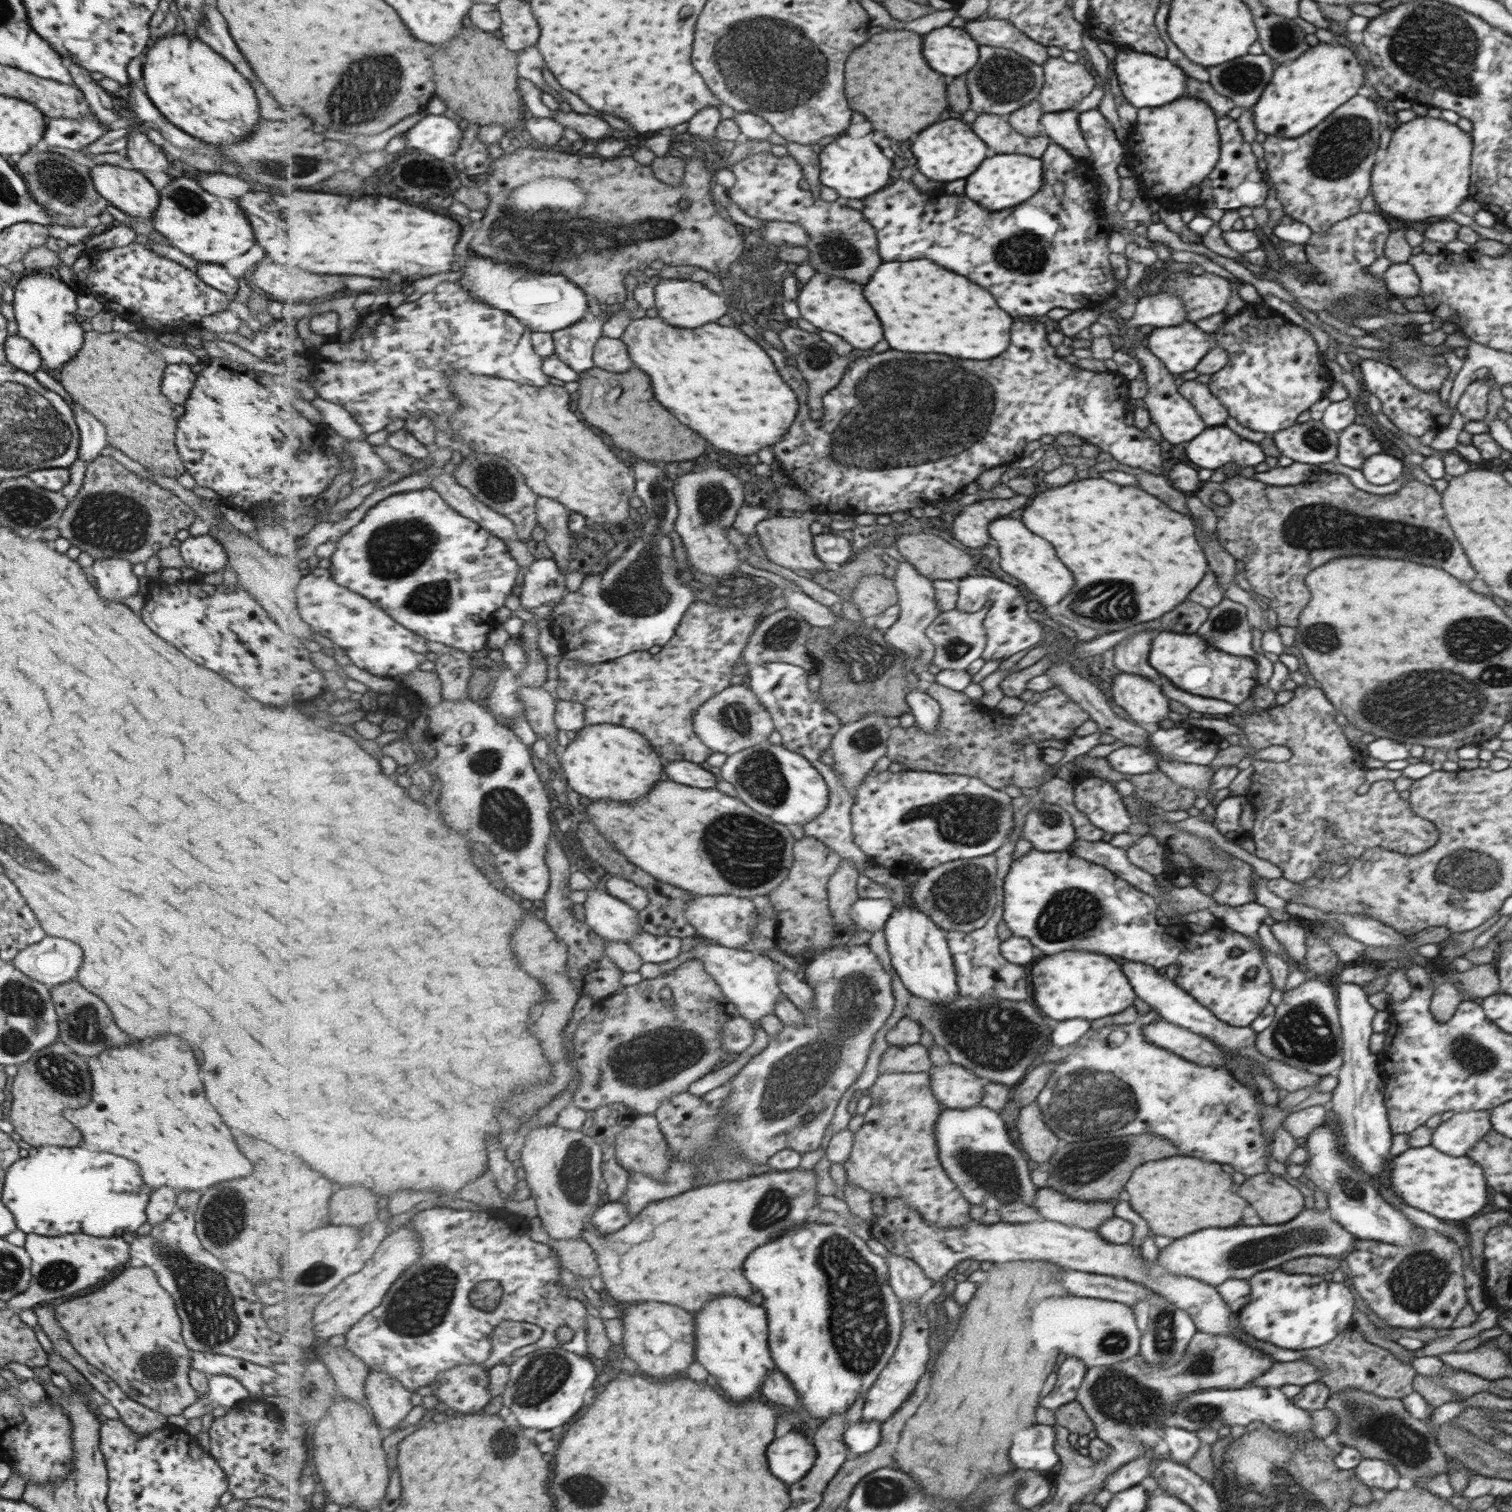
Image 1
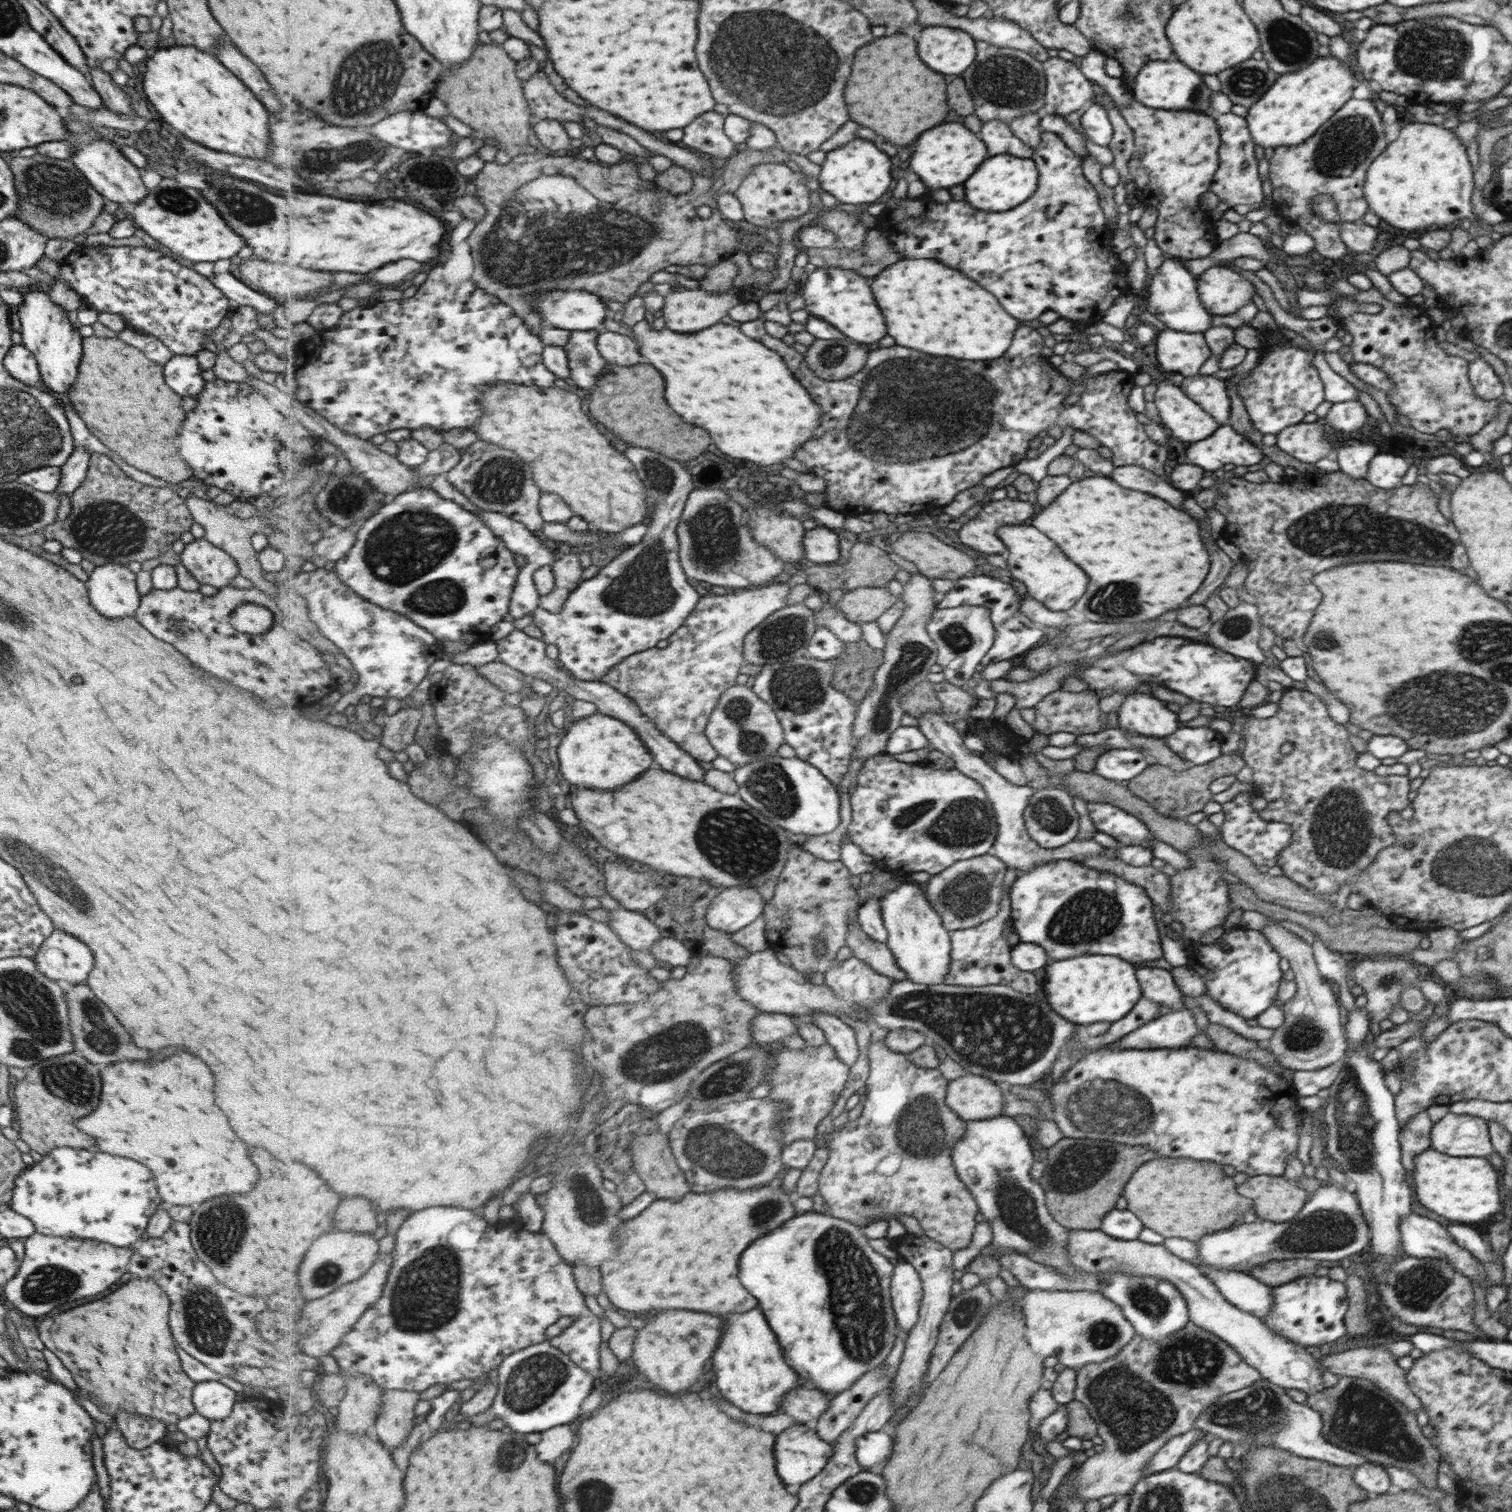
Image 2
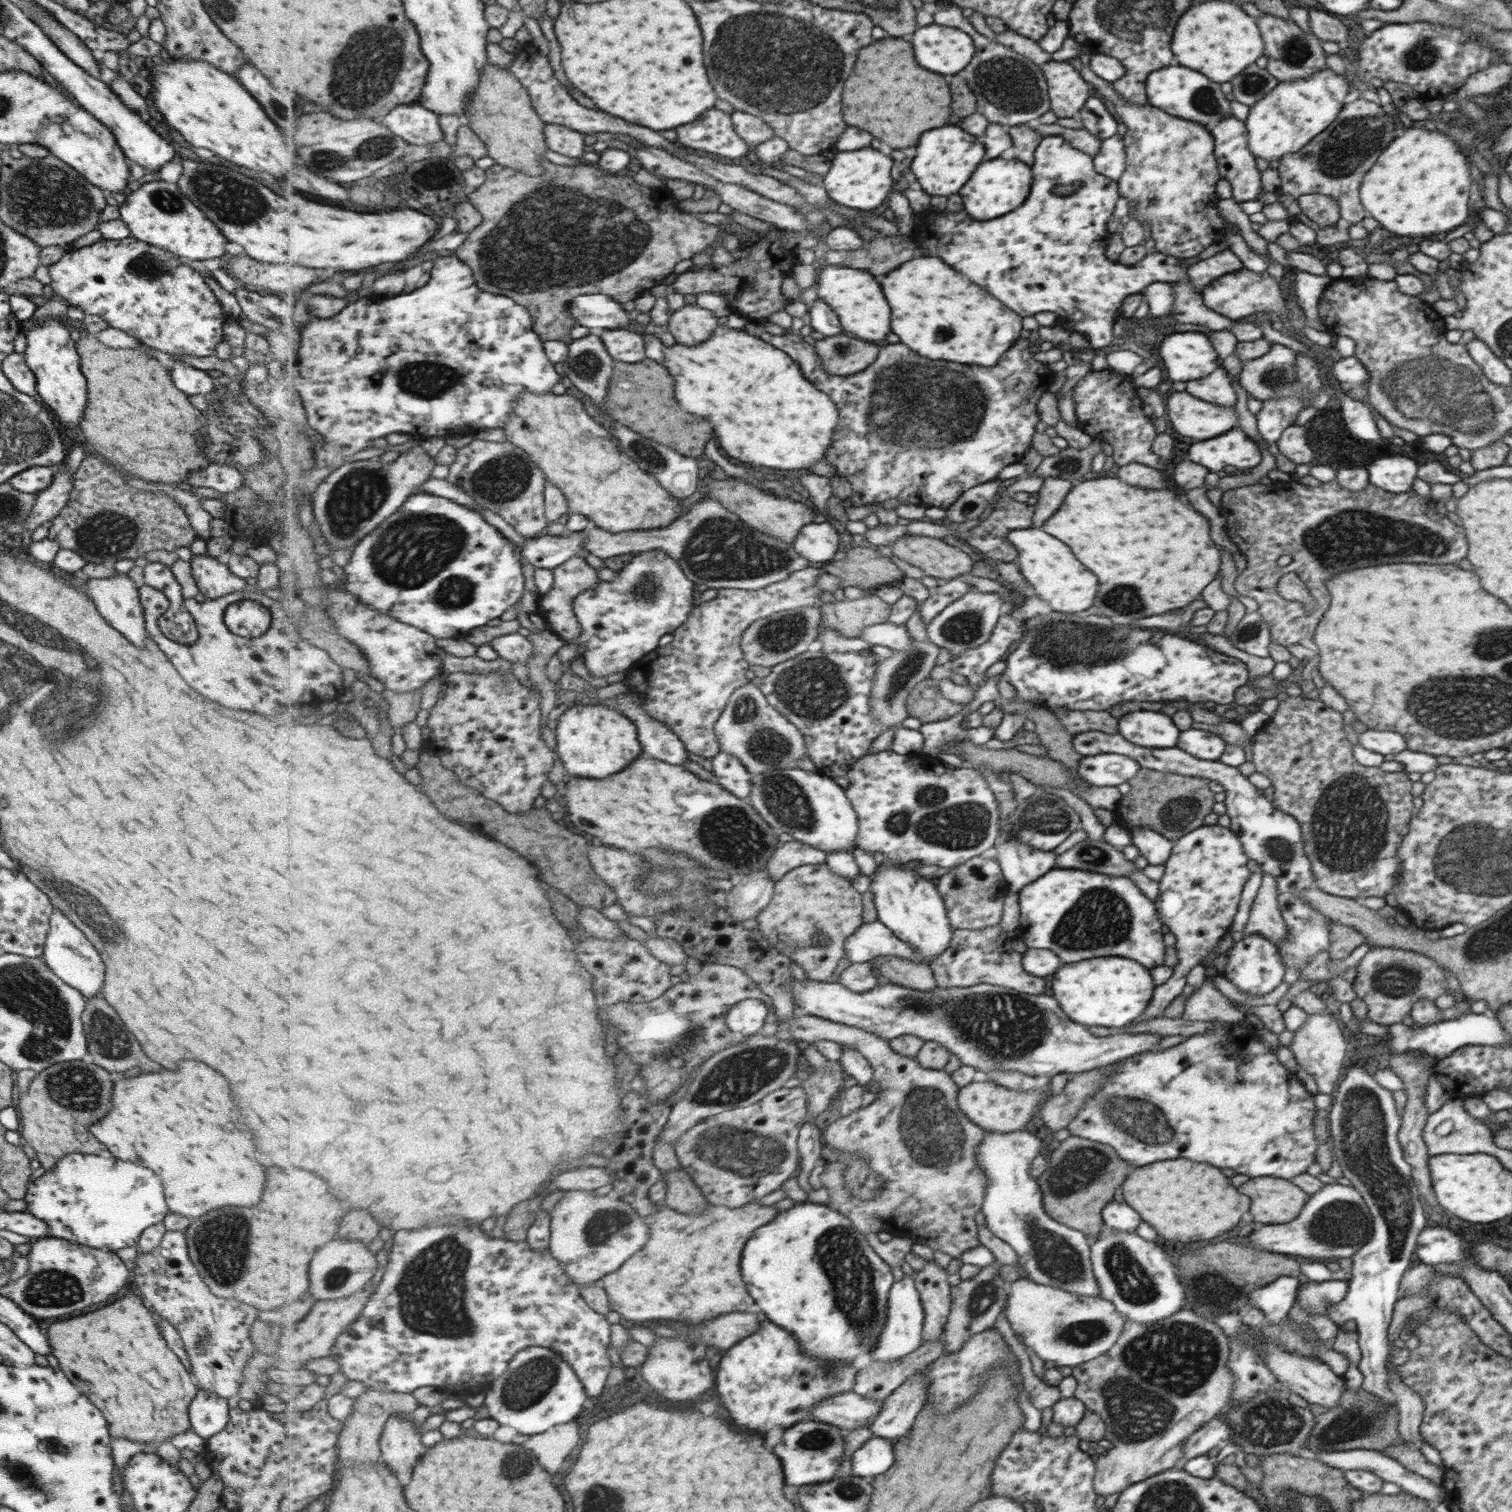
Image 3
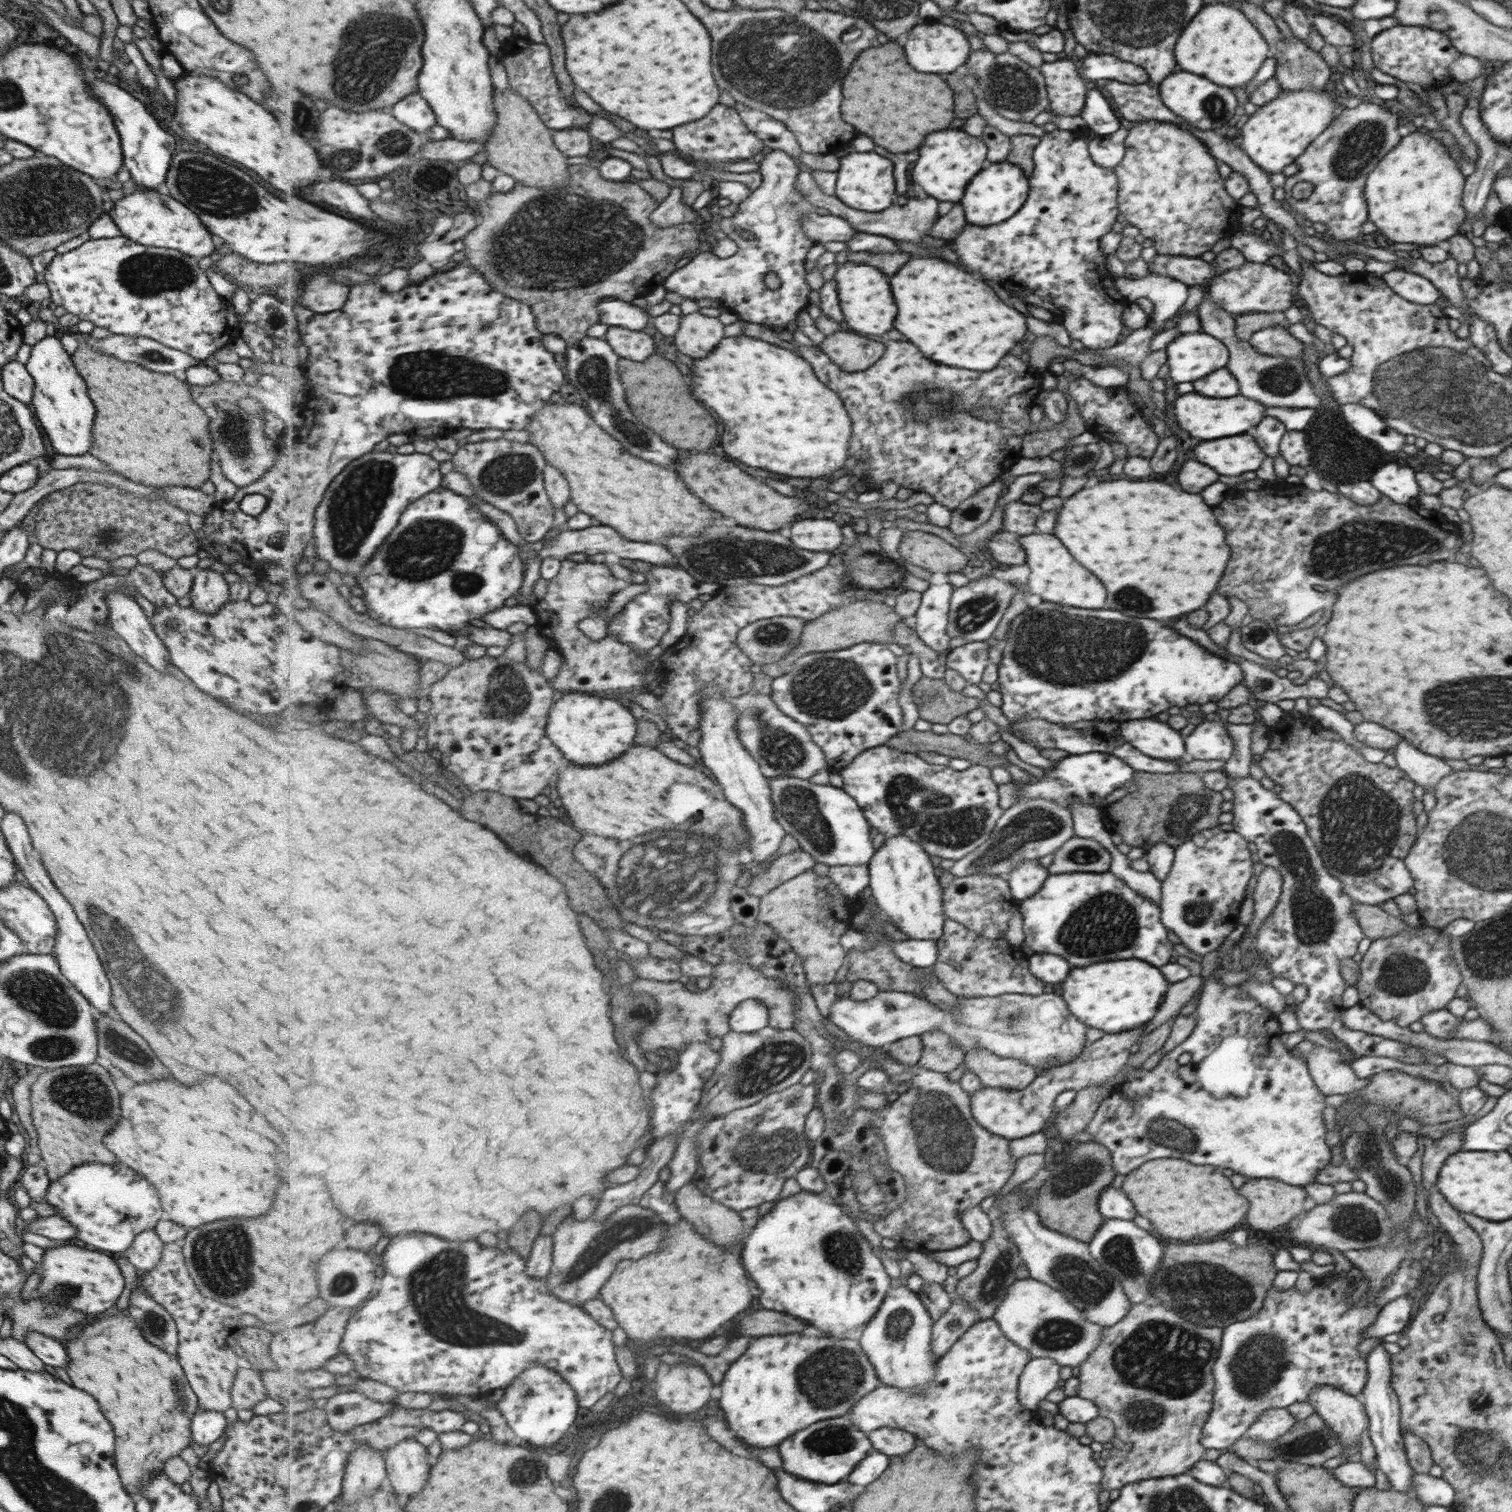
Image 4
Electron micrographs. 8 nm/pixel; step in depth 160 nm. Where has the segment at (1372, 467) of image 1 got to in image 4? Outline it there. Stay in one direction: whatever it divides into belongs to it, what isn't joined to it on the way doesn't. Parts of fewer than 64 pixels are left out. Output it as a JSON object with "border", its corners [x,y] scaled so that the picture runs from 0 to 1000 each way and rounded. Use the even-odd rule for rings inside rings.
{"border":[[[917,306],[915,310],[911,310],[905,315],[905,319],[914,328],[924,333],[929,333],[937,330],[938,320],[936,312],[931,308],[925,308],[923,306]]]}

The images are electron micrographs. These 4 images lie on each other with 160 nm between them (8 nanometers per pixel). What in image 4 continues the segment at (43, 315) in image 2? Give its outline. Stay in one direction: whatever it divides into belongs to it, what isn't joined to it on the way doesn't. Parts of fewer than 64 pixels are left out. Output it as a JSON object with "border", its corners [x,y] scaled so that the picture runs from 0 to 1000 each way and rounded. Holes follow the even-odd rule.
{"border":[[[31,221],[20,230],[15,242],[22,253],[19,269],[26,280],[26,286],[32,291],[32,295],[38,301],[58,300],[60,295],[60,279],[63,270],[58,263],[56,253],[54,249],[51,249],[47,236],[42,232],[40,226],[34,221]]]}

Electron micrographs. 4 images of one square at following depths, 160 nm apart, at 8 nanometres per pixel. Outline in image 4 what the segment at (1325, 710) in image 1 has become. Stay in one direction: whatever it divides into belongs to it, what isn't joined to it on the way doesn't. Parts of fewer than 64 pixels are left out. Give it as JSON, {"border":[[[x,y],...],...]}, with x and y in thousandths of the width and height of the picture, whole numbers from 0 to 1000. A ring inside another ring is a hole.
{"border":[[[866,474],[859,474],[860,478],[868,481],[868,484],[862,488],[859,484],[854,485],[853,481],[857,479],[856,476],[847,476],[843,478],[839,485],[839,492],[831,502],[836,513],[846,519],[847,522],[844,525],[860,540],[864,552],[872,564],[874,572],[880,579],[883,579],[888,585],[886,587],[896,597],[905,599],[912,599],[912,597],[919,595],[925,591],[931,591],[935,584],[929,569],[937,556],[936,542],[933,537],[935,532],[935,519],[929,515],[925,507],[919,508],[914,505],[905,505],[897,501],[887,501],[894,500],[896,496],[879,481],[874,481]]]}

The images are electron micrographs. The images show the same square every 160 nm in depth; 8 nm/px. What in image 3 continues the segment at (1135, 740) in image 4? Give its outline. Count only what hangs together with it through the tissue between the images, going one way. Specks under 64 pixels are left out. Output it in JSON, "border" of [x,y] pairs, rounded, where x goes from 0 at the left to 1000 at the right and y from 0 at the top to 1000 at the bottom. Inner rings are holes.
{"border":[[[752,470],[740,475],[739,485],[747,491],[757,495],[771,495],[777,494],[780,482],[776,480],[775,475],[761,471]]]}

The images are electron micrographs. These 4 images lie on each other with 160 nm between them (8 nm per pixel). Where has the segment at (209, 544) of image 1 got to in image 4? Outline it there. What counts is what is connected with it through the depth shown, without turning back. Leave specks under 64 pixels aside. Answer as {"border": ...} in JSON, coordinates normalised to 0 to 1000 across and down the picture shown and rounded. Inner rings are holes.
{"border":[[[137,376],[127,377],[128,382],[125,396],[126,401],[132,405],[140,406],[142,405],[148,398],[151,397],[150,391],[151,386],[147,381]]]}

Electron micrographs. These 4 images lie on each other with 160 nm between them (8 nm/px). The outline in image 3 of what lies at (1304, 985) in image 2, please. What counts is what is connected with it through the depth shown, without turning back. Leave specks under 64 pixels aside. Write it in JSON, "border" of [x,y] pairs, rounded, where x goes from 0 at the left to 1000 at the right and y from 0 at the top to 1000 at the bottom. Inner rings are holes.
{"border":[[[835,577],[834,584],[826,602],[826,607],[821,616],[822,619],[834,619],[845,624],[853,618],[847,606],[846,585],[844,581]],[[871,669],[864,671],[864,676],[854,683],[854,690],[851,692],[854,695],[856,702],[868,712],[871,722],[879,724],[883,721],[883,716],[887,710],[887,702],[890,700],[890,687],[880,670]]]}

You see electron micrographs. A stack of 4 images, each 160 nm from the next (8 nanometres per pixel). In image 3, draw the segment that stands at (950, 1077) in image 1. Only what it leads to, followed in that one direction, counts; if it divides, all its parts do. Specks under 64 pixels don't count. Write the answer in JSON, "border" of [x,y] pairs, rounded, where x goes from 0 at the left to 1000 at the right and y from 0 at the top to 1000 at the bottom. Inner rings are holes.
{"border":[[[694,714],[687,716],[679,722],[673,722],[661,718],[655,715],[644,716],[634,720],[633,729],[644,743],[648,744],[651,748],[665,749],[678,747],[678,743],[682,741],[685,733],[688,730],[687,726],[690,726],[690,721],[694,718]]]}

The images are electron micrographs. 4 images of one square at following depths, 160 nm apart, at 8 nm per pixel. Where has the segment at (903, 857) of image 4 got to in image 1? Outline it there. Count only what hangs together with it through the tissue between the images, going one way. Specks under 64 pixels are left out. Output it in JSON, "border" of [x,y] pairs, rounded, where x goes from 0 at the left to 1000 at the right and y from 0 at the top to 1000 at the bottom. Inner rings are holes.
{"border":[[[597,598],[592,602],[585,614],[589,638],[599,655],[617,664],[628,664],[632,659],[634,652],[630,634],[628,631],[627,616],[617,610],[606,599]]]}

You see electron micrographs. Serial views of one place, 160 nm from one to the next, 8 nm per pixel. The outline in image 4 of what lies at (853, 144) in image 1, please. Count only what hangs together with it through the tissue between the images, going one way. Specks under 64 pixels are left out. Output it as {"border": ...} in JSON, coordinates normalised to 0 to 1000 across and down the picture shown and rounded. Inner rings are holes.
{"border":[[[565,101],[556,104],[552,128],[562,136],[573,140],[583,140],[592,134],[591,107],[580,101]]]}

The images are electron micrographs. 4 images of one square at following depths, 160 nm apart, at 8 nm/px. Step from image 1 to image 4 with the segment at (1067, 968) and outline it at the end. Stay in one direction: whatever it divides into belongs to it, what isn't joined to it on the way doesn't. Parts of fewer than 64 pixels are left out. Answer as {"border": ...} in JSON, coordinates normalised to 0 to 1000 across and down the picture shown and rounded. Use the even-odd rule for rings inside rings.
{"border":[[[736,635],[718,640],[710,640],[710,643],[707,643],[707,648],[704,648],[704,651],[700,653],[702,659],[707,661],[707,669],[710,669],[712,675],[720,677],[720,680],[736,684],[748,682],[761,675],[772,652],[772,647],[765,639],[763,640],[755,635]]]}

